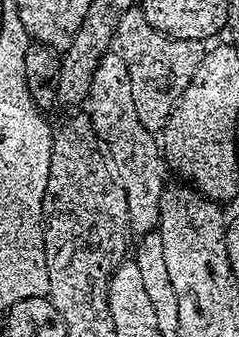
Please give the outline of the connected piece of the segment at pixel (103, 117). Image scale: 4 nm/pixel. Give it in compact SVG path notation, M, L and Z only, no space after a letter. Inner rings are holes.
M109 52L101 58L94 72L86 110L110 159L116 180L126 192L129 231L136 236L153 233L160 225L160 205L166 189L166 158L161 143L160 146L156 143L157 135L145 128L142 120L138 120L134 96L130 92L126 60L118 52Z

